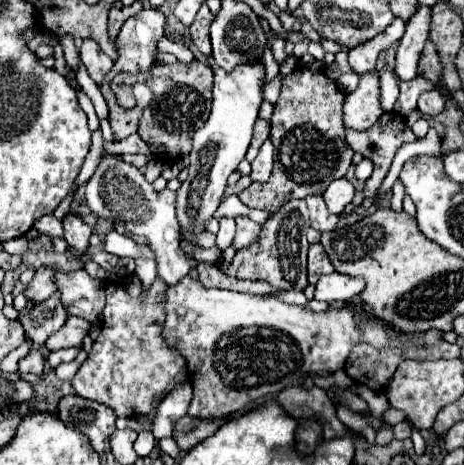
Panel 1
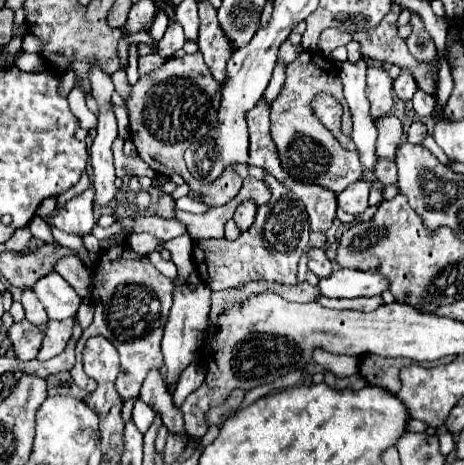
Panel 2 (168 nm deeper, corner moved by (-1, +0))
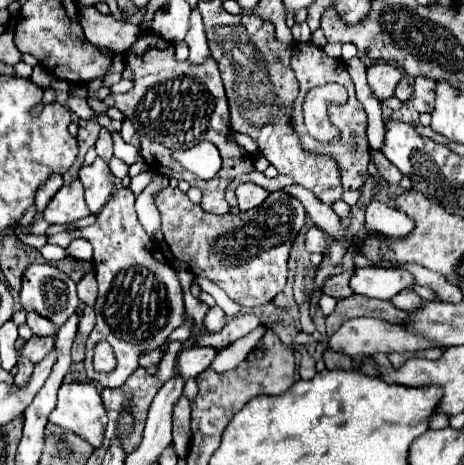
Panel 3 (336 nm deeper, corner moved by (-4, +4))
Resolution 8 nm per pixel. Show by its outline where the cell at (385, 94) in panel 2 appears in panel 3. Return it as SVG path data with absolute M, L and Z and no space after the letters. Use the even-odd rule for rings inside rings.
M377 62L367 68L367 80L377 100L391 98L401 78L403 74L393 64L387 64L387 62Z

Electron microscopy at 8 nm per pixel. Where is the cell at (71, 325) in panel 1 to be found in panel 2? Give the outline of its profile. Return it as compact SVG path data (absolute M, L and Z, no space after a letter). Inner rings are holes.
M64 320L64 322L48 322L48 332L44 332L44 340L42 340L42 348L38 352L38 360L50 360L54 356L58 356L68 338L72 336L72 320Z

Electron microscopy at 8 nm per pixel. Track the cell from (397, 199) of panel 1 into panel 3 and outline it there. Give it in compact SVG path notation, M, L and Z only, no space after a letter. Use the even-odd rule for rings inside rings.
M373 150L371 152L371 156L373 156L373 164L377 166L377 172L379 172L379 176L385 180L385 182L389 182L389 184L393 184L393 186L397 186L399 184L399 180L403 178L403 174L397 170L397 166L393 166L381 152L377 152L377 150Z

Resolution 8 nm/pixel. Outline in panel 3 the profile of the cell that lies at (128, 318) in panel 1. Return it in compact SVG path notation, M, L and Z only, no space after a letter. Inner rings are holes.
M117 188L111 194L93 226L81 228L73 234L59 232L49 236L49 242L65 248L67 238L87 238L95 250L93 266L99 282L99 296L95 302L97 324L85 342L85 372L89 380L101 388L119 388L139 368L141 354L159 348L167 336L181 326L185 318L181 284L171 264L161 258L163 254L139 224L135 214L135 196L129 188ZM101 338L107 338L117 352L117 368L111 374L97 374L93 370L93 346Z

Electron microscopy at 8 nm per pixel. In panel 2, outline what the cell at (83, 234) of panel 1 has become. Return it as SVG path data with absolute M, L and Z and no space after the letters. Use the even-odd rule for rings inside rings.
M92 188L74 196L64 206L56 206L54 212L46 216L46 222L58 230L86 236L96 224L92 214Z

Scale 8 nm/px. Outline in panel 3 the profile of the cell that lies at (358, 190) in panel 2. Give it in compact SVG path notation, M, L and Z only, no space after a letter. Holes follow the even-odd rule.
M372 201L367 206L365 225L370 233L376 232L395 237L404 237L415 226L411 224L411 218L407 218L403 212L378 201Z

